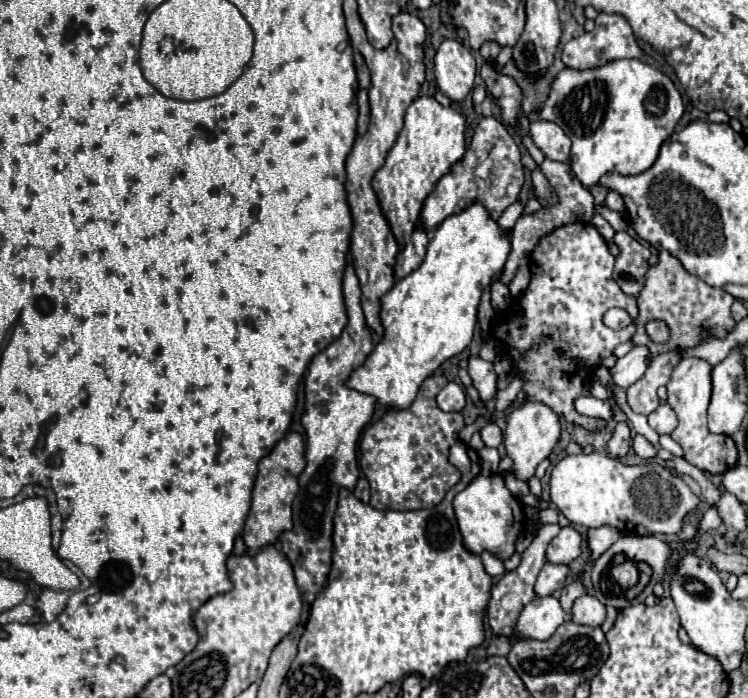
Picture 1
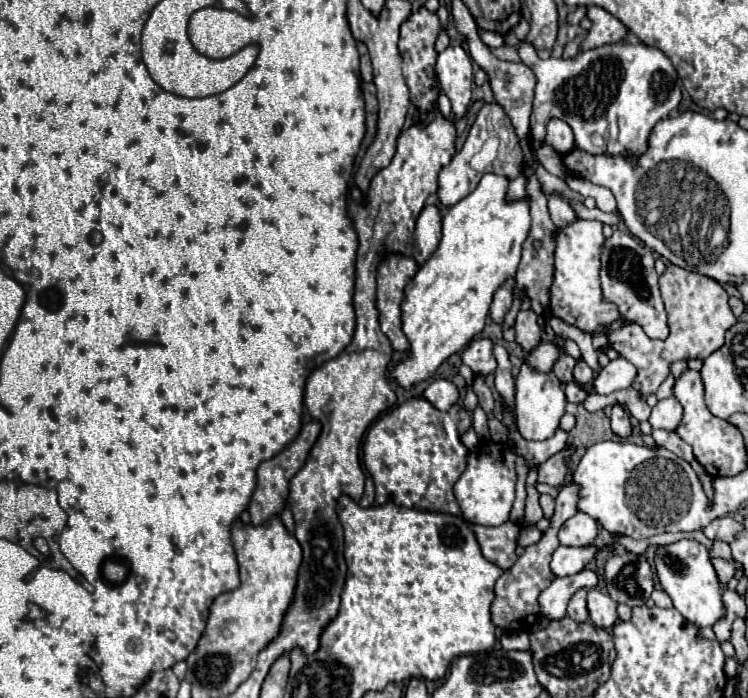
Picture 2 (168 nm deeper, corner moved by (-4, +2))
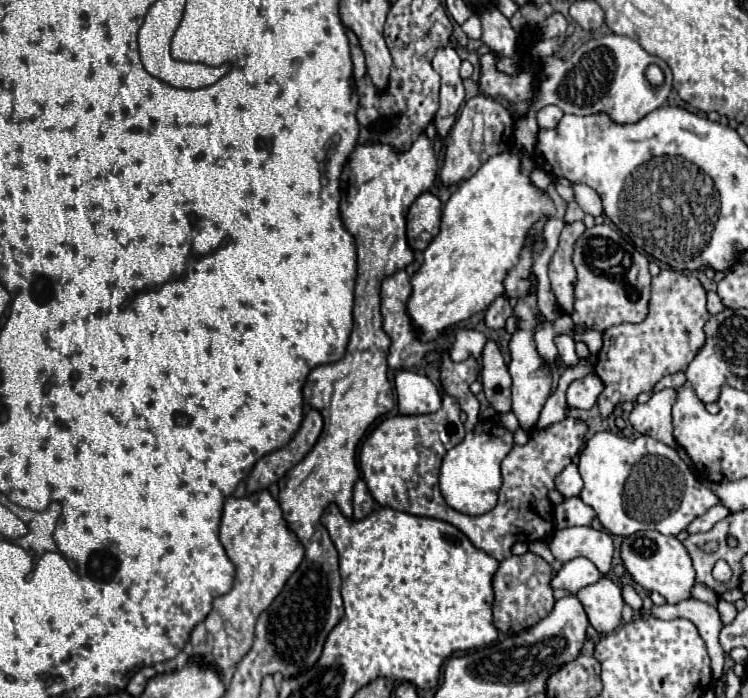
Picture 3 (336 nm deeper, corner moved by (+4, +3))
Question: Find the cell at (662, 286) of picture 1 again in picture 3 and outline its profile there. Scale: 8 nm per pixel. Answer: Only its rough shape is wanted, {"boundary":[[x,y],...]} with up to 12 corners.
{"boundary":[[694,274],[652,278],[648,318],[604,332],[596,374],[618,404],[686,370],[706,342]]}

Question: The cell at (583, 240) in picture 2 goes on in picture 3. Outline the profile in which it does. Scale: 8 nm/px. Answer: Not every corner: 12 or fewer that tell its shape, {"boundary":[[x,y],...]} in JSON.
{"boundary":[[584,222],[566,224],[548,276],[562,314],[574,312],[574,244]]}

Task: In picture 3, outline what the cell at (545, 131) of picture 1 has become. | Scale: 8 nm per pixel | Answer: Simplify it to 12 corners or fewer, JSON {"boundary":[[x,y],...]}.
{"boundary":[[556,106],[538,112],[540,128],[556,128],[564,114]]}

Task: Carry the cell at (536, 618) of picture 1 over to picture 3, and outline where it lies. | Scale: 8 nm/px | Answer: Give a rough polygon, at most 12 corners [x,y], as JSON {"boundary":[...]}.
{"boundary":[[586,558],[564,564],[550,580],[552,590],[576,594],[602,578]]}

